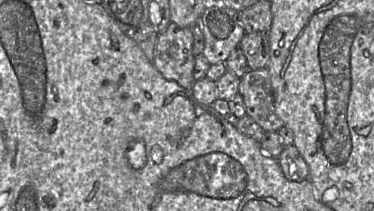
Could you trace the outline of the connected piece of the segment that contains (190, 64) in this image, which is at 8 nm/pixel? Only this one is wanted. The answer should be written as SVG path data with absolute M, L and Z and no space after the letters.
M171 21L167 28L158 34L152 63L165 79L174 80L183 88L191 89L195 81L192 28L180 27Z

